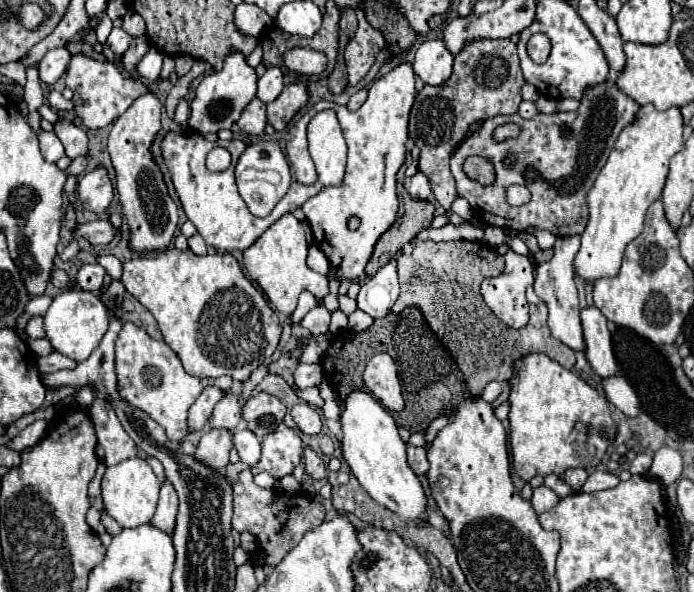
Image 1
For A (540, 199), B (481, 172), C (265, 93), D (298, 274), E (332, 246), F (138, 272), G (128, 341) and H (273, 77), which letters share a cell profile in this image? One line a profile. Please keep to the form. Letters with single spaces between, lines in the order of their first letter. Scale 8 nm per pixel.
A
B
C H
D
E
F
G

